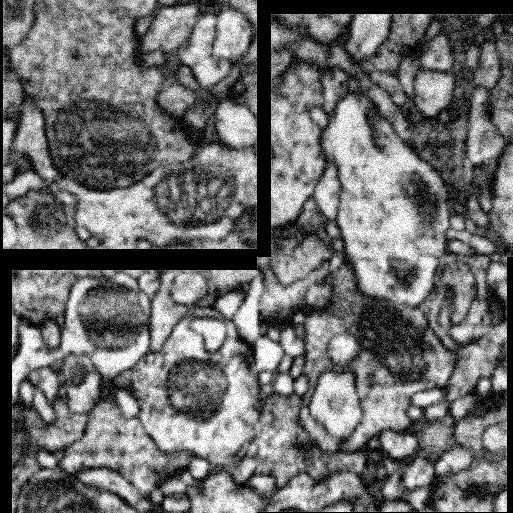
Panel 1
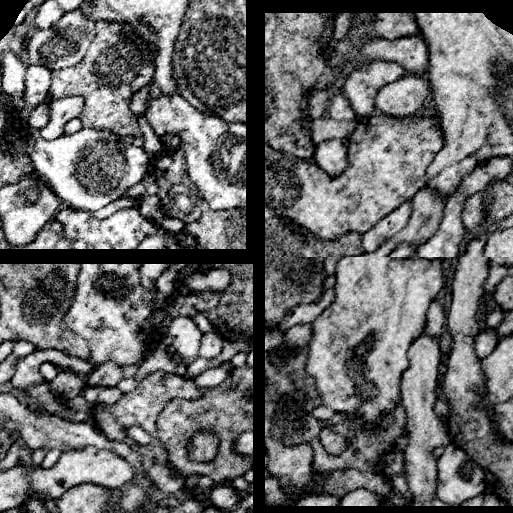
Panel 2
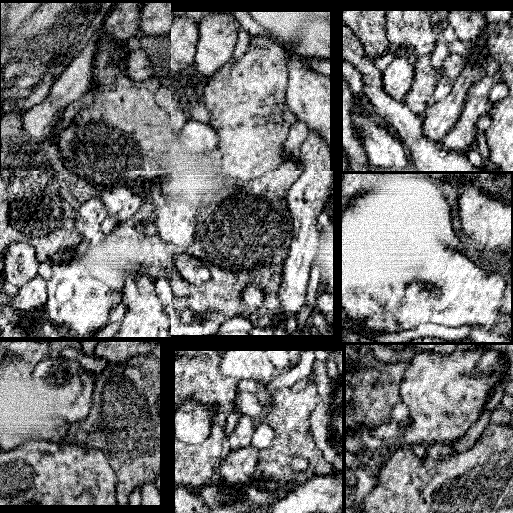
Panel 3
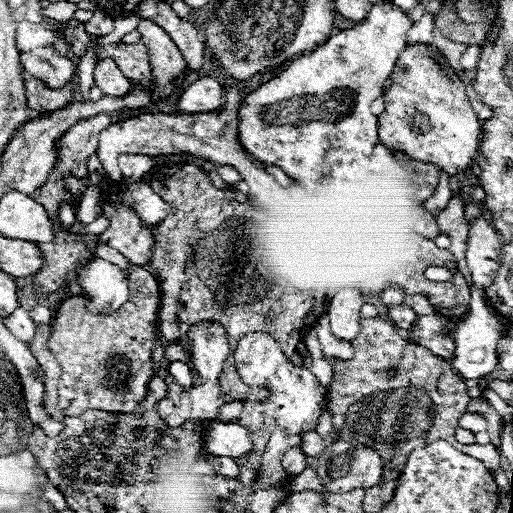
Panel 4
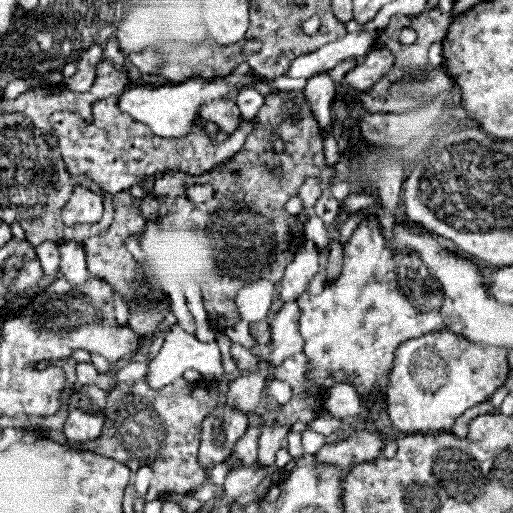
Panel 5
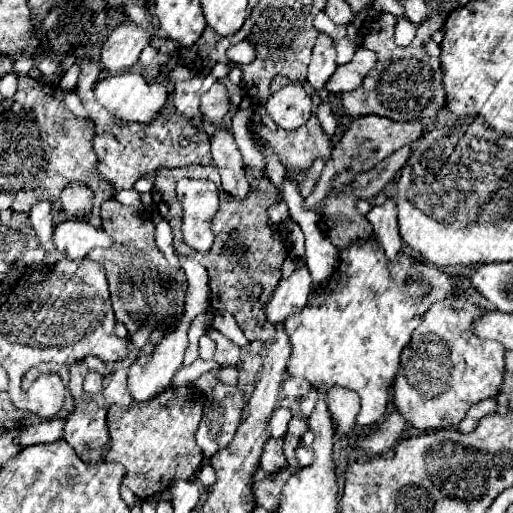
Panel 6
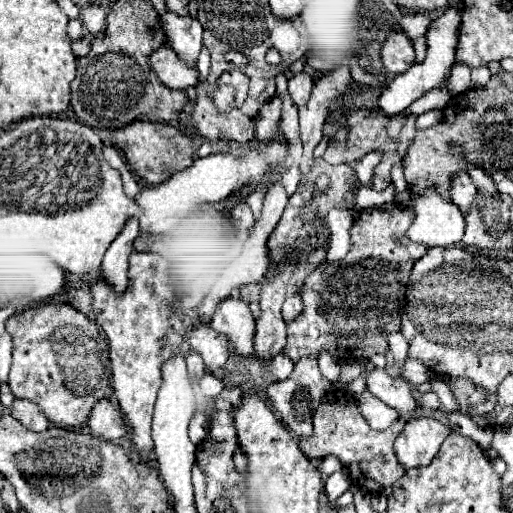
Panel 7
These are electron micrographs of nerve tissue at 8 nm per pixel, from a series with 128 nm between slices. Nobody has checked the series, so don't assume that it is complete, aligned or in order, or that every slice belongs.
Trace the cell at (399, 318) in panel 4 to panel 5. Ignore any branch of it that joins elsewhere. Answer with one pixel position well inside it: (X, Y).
(245, 393)

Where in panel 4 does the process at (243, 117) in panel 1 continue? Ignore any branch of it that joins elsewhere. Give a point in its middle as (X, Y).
(105, 285)

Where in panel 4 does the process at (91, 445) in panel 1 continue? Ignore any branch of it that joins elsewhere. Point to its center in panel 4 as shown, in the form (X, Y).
(392, 394)

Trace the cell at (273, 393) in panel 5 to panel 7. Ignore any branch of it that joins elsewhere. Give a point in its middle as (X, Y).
(210, 386)

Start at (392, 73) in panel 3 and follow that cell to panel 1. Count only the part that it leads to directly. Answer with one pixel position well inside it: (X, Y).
(432, 90)

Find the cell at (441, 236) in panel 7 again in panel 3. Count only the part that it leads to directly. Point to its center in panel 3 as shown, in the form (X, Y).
(84, 312)

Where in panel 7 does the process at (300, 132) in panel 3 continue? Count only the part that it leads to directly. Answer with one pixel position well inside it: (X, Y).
(182, 33)

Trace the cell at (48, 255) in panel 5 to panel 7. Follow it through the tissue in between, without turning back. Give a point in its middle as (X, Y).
(462, 191)

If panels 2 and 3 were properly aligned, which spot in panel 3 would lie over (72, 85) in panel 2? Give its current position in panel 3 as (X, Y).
(17, 260)

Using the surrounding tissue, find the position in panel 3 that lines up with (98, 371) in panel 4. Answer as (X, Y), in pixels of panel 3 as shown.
(103, 139)

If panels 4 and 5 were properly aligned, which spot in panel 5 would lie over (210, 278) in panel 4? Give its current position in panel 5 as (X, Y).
(223, 218)

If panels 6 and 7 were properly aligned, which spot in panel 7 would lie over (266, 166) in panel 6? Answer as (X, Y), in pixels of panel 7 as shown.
(246, 166)

